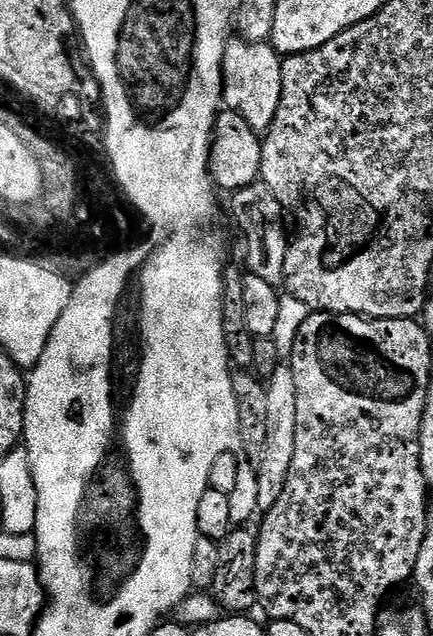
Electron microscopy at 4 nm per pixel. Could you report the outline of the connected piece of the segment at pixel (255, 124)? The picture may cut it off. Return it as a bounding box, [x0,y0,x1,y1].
[221,36,283,135]

